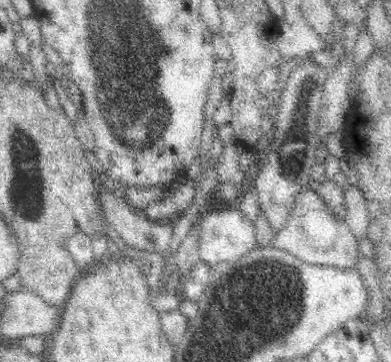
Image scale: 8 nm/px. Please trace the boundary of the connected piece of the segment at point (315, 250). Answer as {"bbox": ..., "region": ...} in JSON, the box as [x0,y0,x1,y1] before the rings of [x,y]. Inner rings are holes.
{"bbox":[272,187,358,268],"region":[[[303,187],[295,197],[287,220],[281,232],[274,236],[272,244],[291,253],[303,262],[309,262],[309,264],[351,268],[351,266],[355,266],[353,260],[355,260],[355,252],[358,249],[358,241],[353,236],[346,221],[335,216],[335,213],[321,199],[317,191],[309,189],[309,187]]]}

